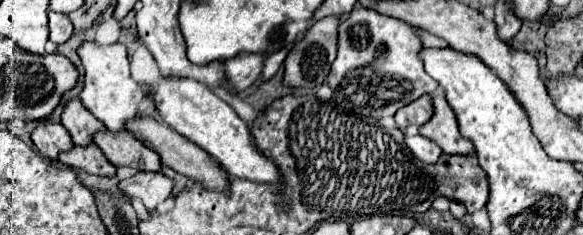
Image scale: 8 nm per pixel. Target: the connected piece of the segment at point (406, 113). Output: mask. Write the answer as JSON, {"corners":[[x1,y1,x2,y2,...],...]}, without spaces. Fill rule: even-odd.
{"corners":[[422,96,422,98,406,104,404,108,400,108,400,110,394,114,394,120,396,120,398,128,404,130,404,128,410,126,410,124,418,124,418,126,426,124,426,122,432,118,432,112,434,112,434,108,432,108,430,96]]}

